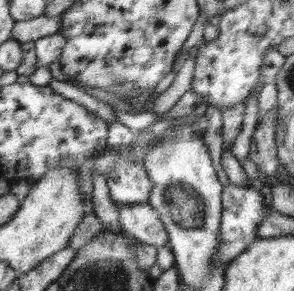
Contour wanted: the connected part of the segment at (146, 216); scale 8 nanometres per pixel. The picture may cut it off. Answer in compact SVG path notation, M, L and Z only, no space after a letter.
M114 202L119 210L119 231L137 241L150 244L155 248L165 247L169 242L167 230L159 220L159 214L145 203L124 205Z

